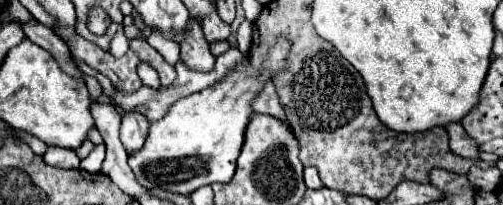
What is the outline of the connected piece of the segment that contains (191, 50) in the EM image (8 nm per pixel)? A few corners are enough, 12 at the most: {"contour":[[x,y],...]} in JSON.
{"contour":[[188,20],[180,58],[196,70],[212,70],[214,54],[202,22]]}

